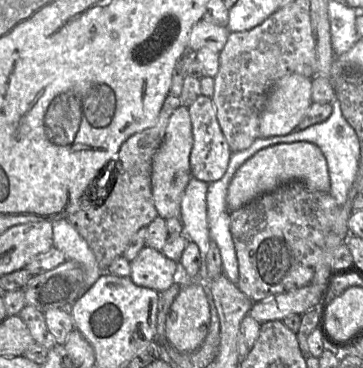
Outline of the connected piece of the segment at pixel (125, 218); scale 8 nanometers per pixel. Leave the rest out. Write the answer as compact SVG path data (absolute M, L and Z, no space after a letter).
M169 94L155 125L134 134L121 146L114 166L115 180L112 185L108 185L101 191L100 200L83 204L80 212L72 213L67 217L87 242L103 272L114 259L122 256L132 236L141 228L147 227L158 216L151 188L152 161L165 137L171 115L180 106L179 97Z

